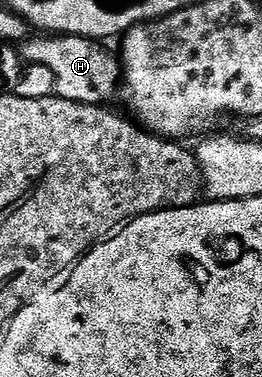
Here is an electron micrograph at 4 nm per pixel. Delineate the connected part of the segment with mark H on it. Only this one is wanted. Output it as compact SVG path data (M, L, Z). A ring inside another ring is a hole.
M36 34L23 41L19 45L18 51L20 59L25 64L37 64L46 66L54 73L54 86L56 95L70 102L79 104L95 104L97 106L111 105L111 100L118 96L118 89L122 84L122 60L119 55L107 52L103 43L87 40L81 36L61 36L59 34Z

